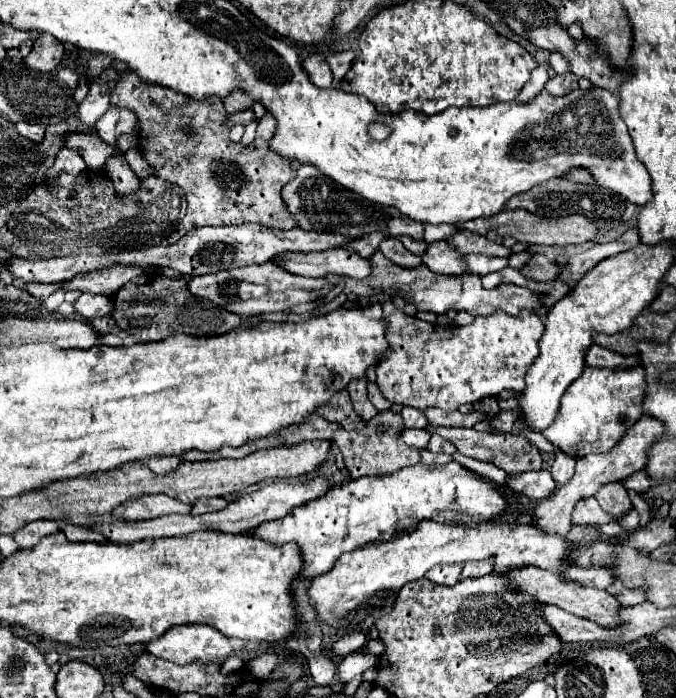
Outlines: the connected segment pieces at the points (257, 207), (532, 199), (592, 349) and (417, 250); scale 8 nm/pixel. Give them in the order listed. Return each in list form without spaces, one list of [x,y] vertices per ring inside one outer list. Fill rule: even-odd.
[[[122,73],[122,79],[118,81],[114,93],[112,93],[112,105],[128,105],[134,109],[140,121],[140,139],[148,143],[140,143],[140,153],[146,157],[146,161],[156,169],[158,177],[180,185],[186,193],[188,209],[186,217],[178,225],[178,229],[168,237],[170,243],[178,241],[178,237],[186,235],[188,231],[196,227],[206,225],[240,225],[240,223],[258,223],[264,227],[274,229],[294,229],[296,221],[292,219],[286,203],[282,201],[282,187],[290,183],[296,177],[296,171],[292,169],[290,161],[270,149],[270,139],[276,131],[276,121],[266,113],[258,123],[258,135],[250,145],[234,143],[230,141],[226,127],[228,115],[224,111],[222,99],[206,99],[196,101],[192,97],[186,97],[174,89],[166,89],[162,85],[152,85],[142,81],[136,73]]]
[[[554,179],[554,181],[548,181],[546,185],[538,185],[538,187],[534,187],[534,189],[530,189],[530,191],[526,191],[526,193],[520,193],[518,197],[512,197],[508,203],[506,203],[506,209],[526,209],[526,211],[530,211],[530,213],[536,213],[536,215],[540,215],[540,217],[550,217],[550,219],[558,219],[558,217],[566,217],[566,215],[584,215],[590,223],[594,223],[596,225],[596,229],[600,231],[600,237],[596,239],[596,241],[600,241],[600,239],[604,239],[604,241],[614,241],[616,237],[620,237],[622,233],[626,233],[630,227],[634,227],[636,223],[634,223],[634,217],[636,217],[636,205],[634,203],[630,203],[628,199],[624,199],[622,195],[618,195],[618,193],[614,193],[614,191],[610,191],[610,189],[602,189],[602,187],[598,187],[598,185],[582,185],[582,183],[574,183],[574,181],[570,181],[570,179]]]
[[[598,345],[588,347],[588,351],[584,355],[584,361],[590,367],[626,367],[626,365],[640,363],[638,357],[624,357],[624,355],[618,355],[618,353],[610,351],[610,349],[598,347]]]
[[[402,235],[402,237],[396,237],[396,239],[400,239],[414,255],[424,255],[426,253],[426,249],[428,249],[428,245],[426,245],[426,241],[416,241],[416,239],[412,239],[412,237],[406,237],[406,235]]]

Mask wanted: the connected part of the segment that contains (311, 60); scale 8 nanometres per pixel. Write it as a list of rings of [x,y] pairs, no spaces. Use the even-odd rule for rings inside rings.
[[[318,53],[310,55],[310,57],[302,63],[302,67],[304,67],[304,71],[306,71],[308,77],[310,77],[310,81],[312,81],[316,87],[320,87],[320,89],[332,87],[332,69],[328,67],[328,63],[326,63],[326,59],[324,59],[322,55],[318,55]]]

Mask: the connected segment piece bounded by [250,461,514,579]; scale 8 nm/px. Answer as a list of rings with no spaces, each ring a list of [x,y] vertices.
[[[456,461],[448,465],[418,463],[386,477],[346,481],[306,505],[294,507],[286,517],[262,523],[250,535],[274,545],[296,541],[306,561],[302,575],[312,579],[330,571],[342,553],[354,551],[366,543],[386,541],[400,533],[400,529],[412,529],[418,521],[464,521],[474,527],[482,521],[498,519],[510,505],[514,505],[514,499],[500,495],[490,479],[464,469]]]

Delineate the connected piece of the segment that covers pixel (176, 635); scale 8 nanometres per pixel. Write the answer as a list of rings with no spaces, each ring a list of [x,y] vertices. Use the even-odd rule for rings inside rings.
[[[178,625],[168,629],[158,641],[146,645],[146,649],[176,665],[188,663],[224,663],[232,653],[230,639],[210,625]]]

